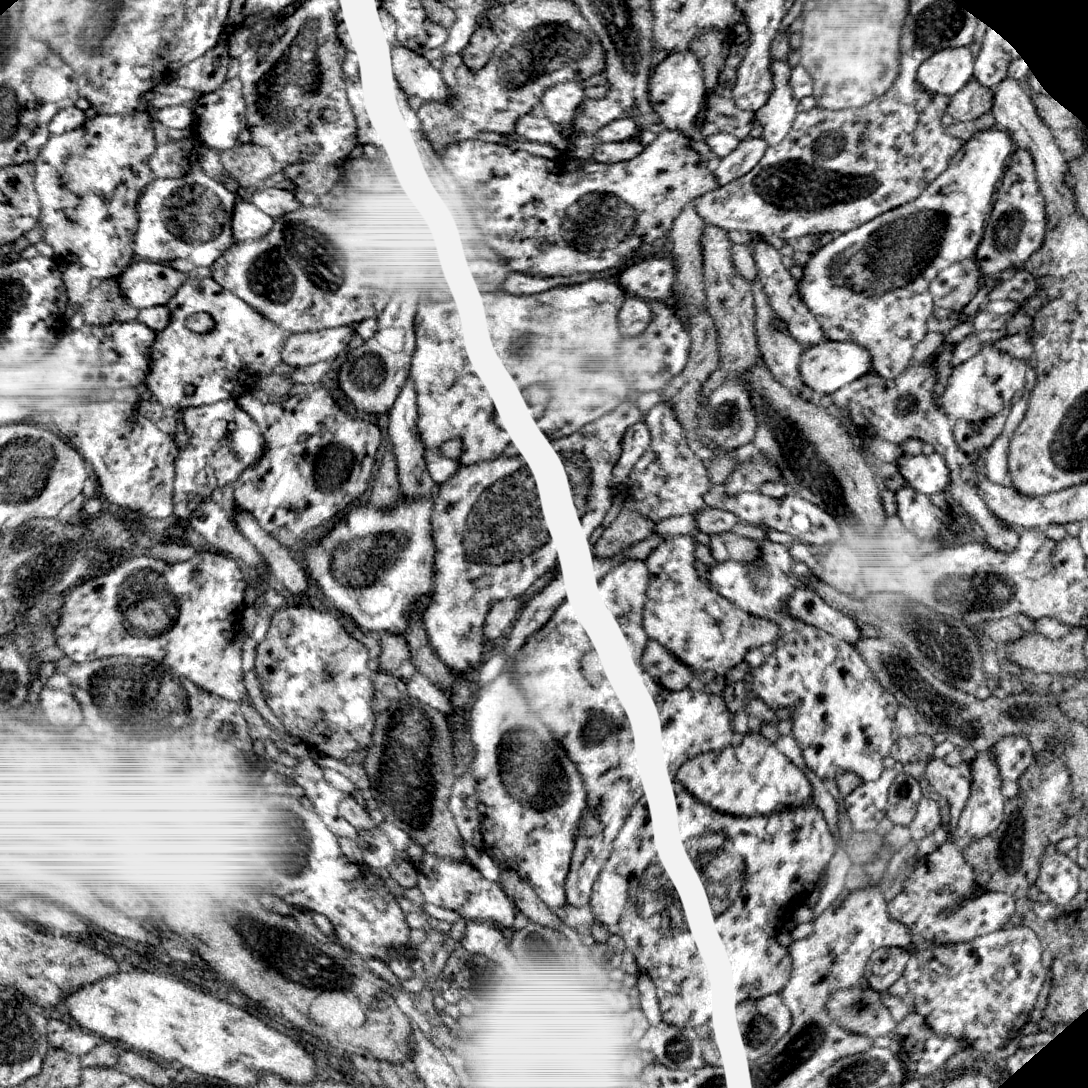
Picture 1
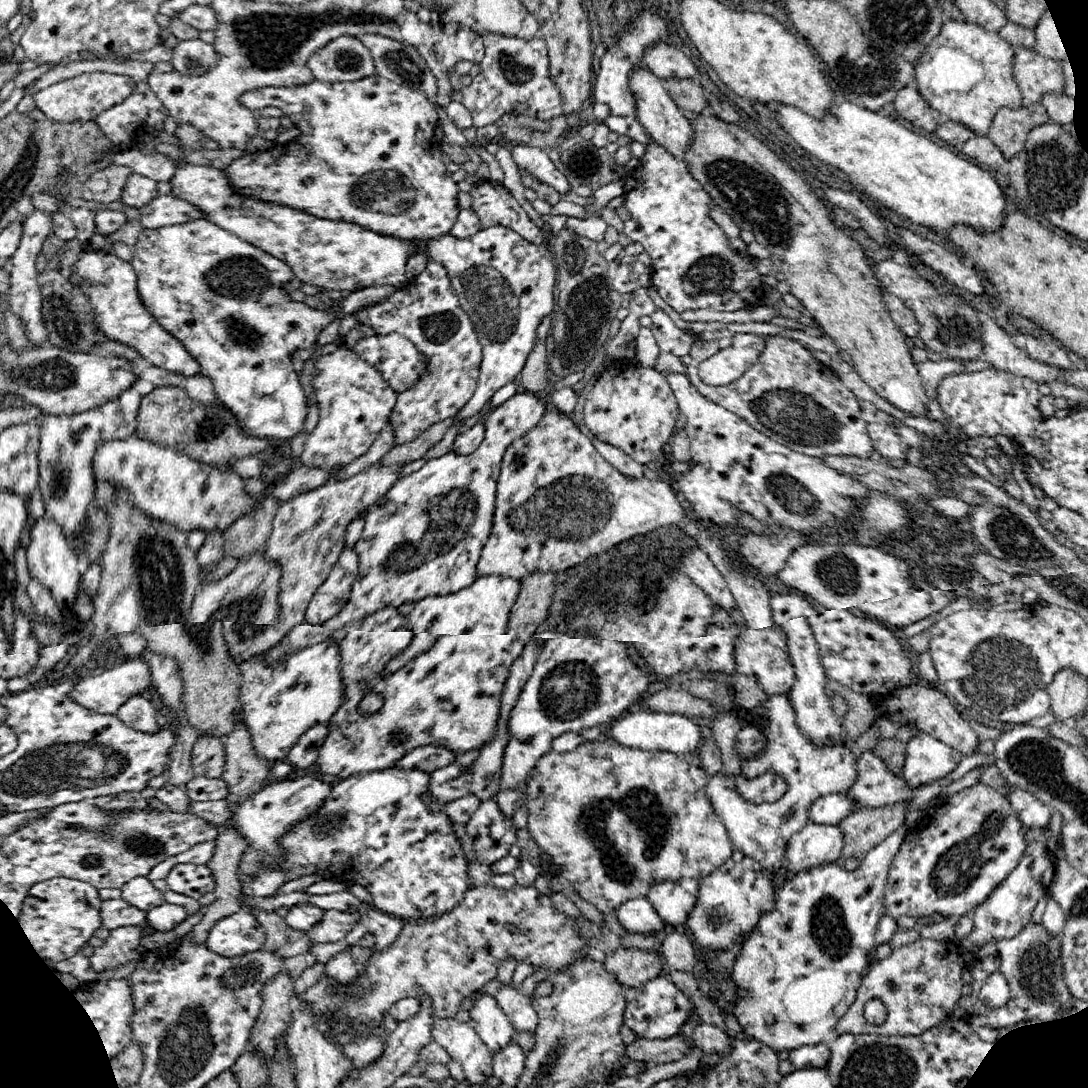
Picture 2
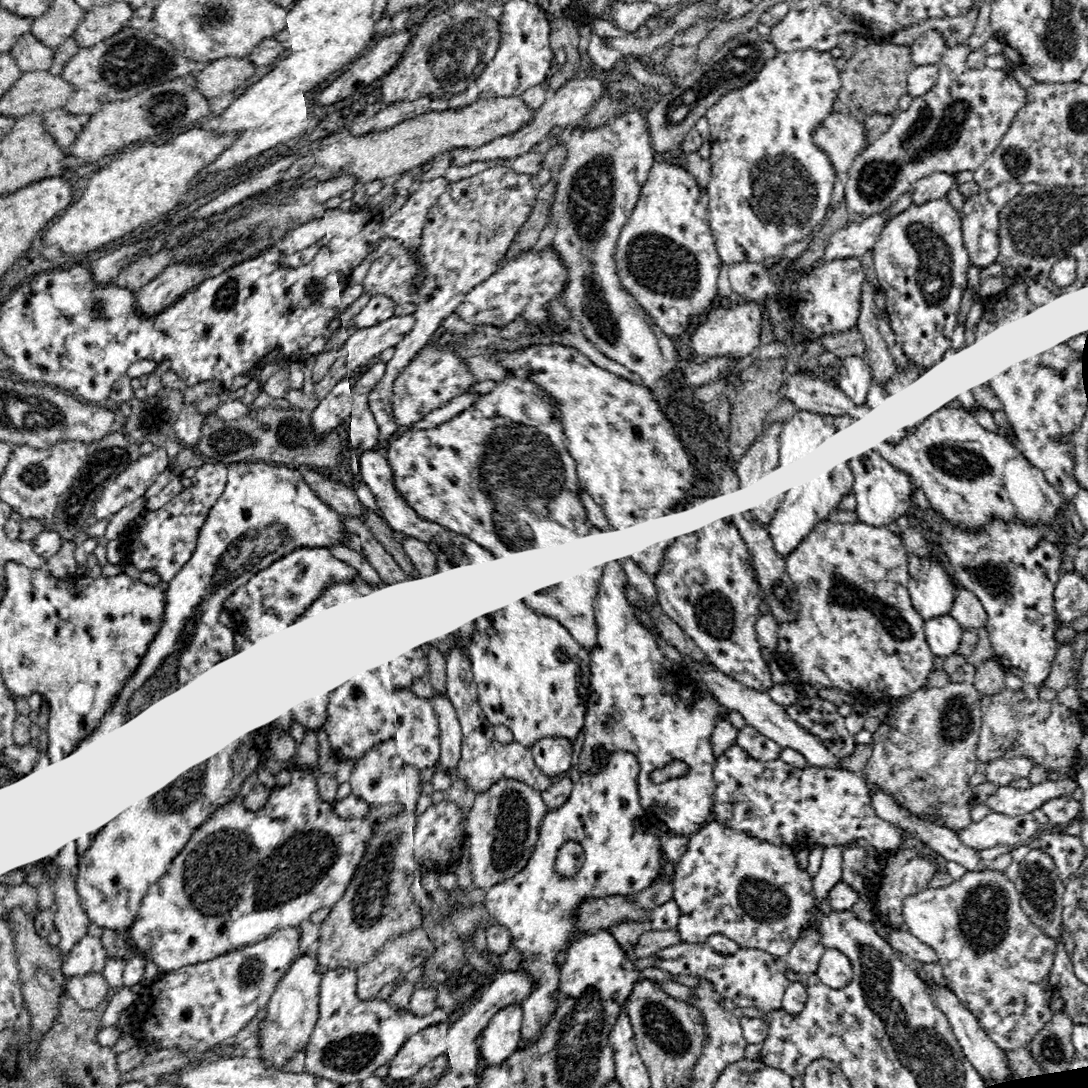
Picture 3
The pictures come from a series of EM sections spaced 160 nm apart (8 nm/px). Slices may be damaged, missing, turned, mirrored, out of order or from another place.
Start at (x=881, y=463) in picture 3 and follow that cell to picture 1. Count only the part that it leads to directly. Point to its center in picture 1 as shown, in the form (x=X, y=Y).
(x=245, y=348)

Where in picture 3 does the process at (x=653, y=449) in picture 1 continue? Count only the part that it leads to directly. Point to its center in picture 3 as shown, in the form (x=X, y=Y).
(x=482, y=762)

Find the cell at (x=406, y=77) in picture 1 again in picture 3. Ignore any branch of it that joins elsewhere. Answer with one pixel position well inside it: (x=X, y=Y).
(x=1011, y=801)

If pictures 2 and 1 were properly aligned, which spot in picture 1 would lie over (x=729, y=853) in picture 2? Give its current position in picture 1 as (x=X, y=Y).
(x=205, y=268)

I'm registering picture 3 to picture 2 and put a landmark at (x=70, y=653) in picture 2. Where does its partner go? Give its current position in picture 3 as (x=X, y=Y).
(x=456, y=1038)

